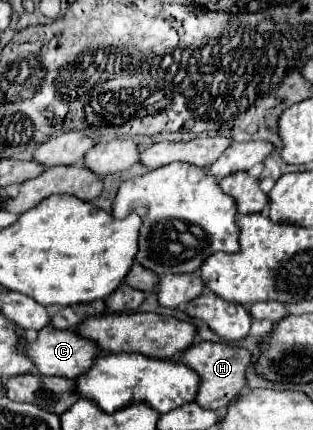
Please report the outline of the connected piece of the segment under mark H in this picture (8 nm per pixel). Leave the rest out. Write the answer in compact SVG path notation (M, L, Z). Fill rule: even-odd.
M196 342L190 350L184 352L182 362L188 364L192 370L196 370L196 374L200 374L200 378L202 378L202 386L200 386L196 402L202 408L226 410L238 396L242 396L242 392L248 386L246 370L252 364L252 354L246 348L240 348L240 346L234 346L234 344Z

